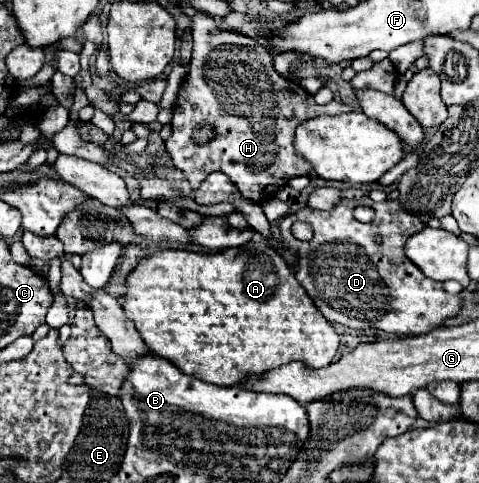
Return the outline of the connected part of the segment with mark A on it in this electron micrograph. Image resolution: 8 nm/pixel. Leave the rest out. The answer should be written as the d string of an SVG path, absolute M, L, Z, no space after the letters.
M181 248L155 250L151 256L139 260L125 278L125 294L121 296L123 310L135 322L135 328L153 354L171 360L185 374L203 382L233 386L247 374L271 370L293 360L301 360L311 368L331 364L339 348L339 336L333 324L307 298L307 292L299 286L283 256L279 256L281 260L277 264L269 258L265 262L259 258L243 248L227 248L211 254Z

